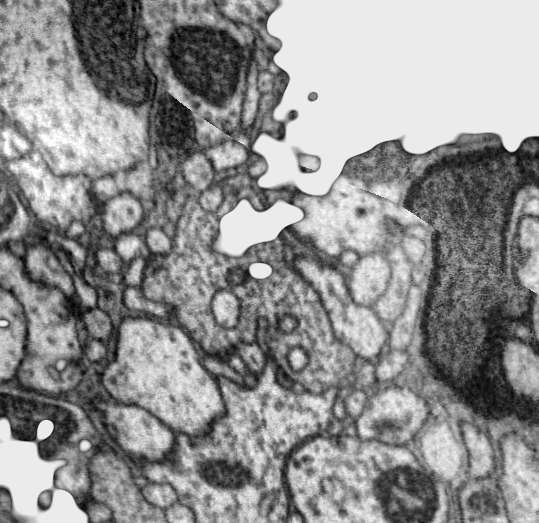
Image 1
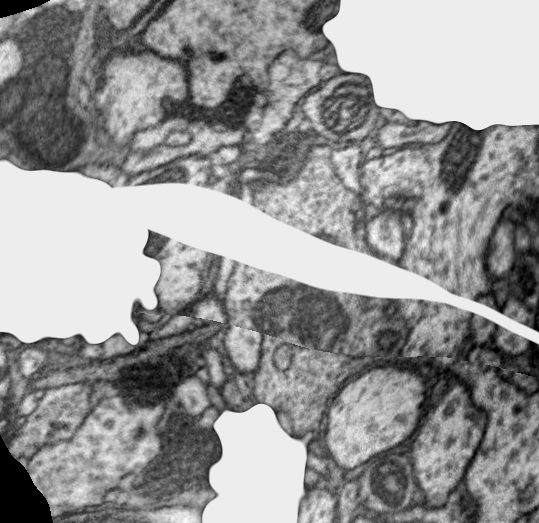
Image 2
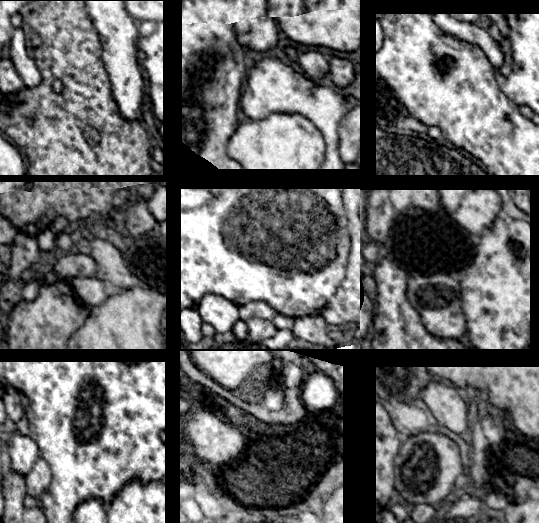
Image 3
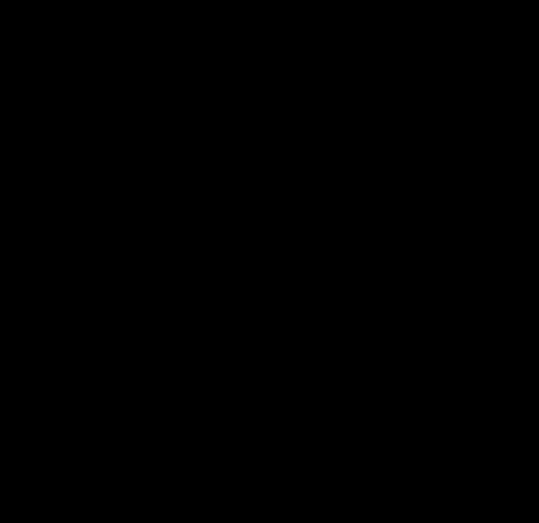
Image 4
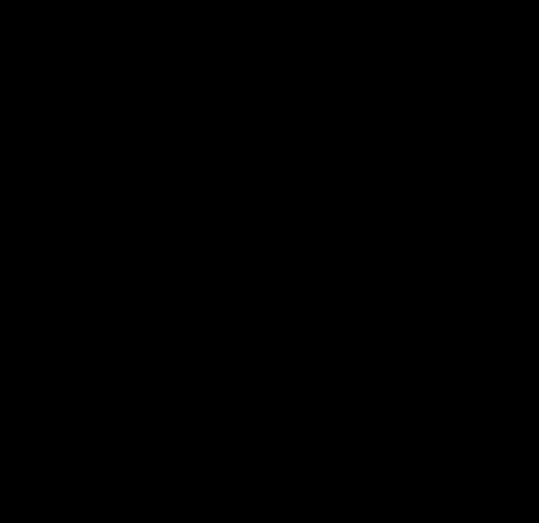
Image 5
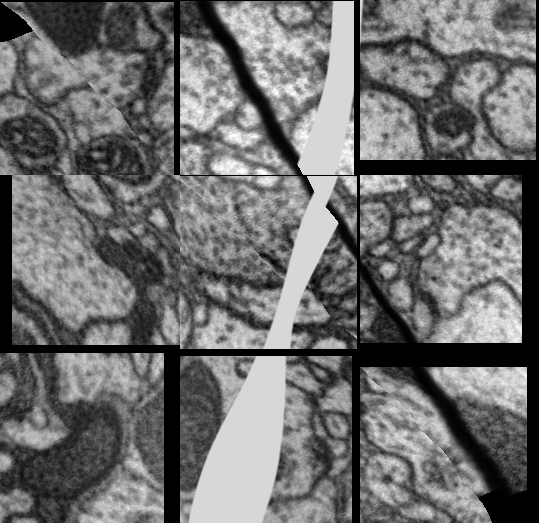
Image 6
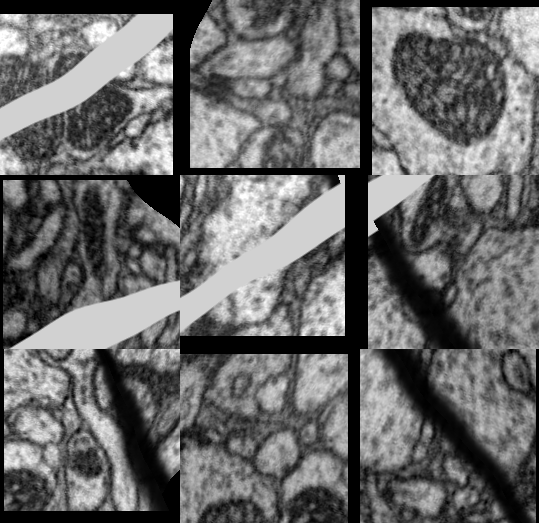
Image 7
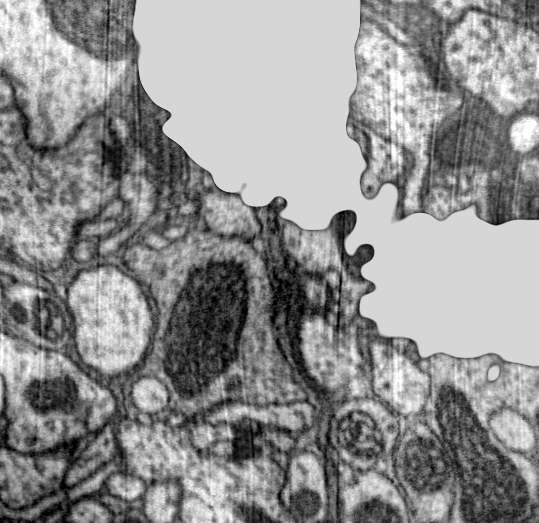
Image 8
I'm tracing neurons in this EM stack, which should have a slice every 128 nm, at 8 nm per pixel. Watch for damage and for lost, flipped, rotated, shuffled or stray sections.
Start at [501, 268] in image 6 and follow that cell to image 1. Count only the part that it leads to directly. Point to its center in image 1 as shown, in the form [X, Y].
[55, 200]

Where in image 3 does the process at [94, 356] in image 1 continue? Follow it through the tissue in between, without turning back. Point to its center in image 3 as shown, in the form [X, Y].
[313, 62]

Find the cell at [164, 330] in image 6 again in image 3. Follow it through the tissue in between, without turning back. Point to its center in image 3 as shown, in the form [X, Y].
[528, 514]

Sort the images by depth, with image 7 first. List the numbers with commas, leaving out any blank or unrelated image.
7, 8, 2, 6, 3, 1

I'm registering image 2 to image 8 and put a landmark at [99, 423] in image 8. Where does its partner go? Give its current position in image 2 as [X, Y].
[462, 379]

